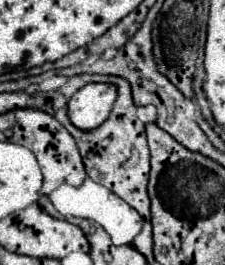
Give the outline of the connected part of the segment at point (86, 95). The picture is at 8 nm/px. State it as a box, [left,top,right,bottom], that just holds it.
[68,83,116,131]

